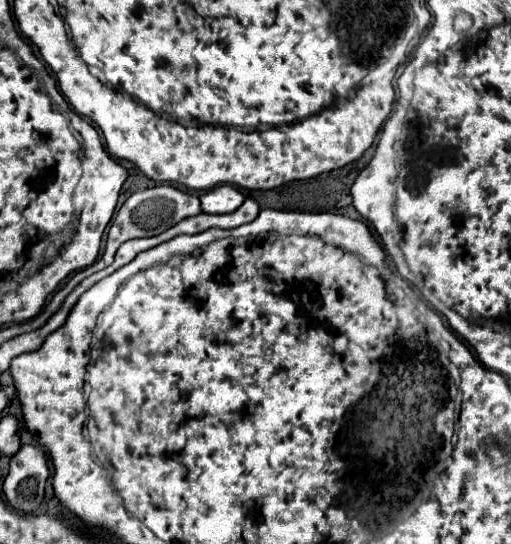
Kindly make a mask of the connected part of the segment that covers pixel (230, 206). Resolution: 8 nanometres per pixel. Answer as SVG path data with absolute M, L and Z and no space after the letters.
M223 184L223 186L211 188L199 200L201 200L201 212L229 214L229 212L235 212L243 204L245 196L235 186Z

